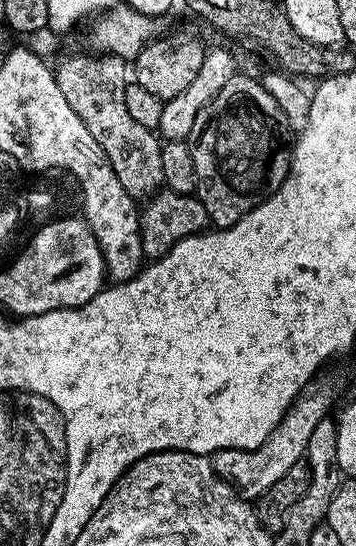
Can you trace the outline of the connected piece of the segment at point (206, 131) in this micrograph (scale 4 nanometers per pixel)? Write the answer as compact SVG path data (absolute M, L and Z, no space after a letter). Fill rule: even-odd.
M244 74L232 76L227 86L223 86L219 94L215 94L215 98L211 98L211 102L207 102L199 114L195 114L195 126L191 126L191 134L187 137L191 162L195 164L195 195L203 210L207 210L209 224L214 229L238 224L256 204L262 204L272 192L279 190L289 173L291 159L291 140L285 137L285 132L287 125L275 98L267 94L260 79L252 80Z

